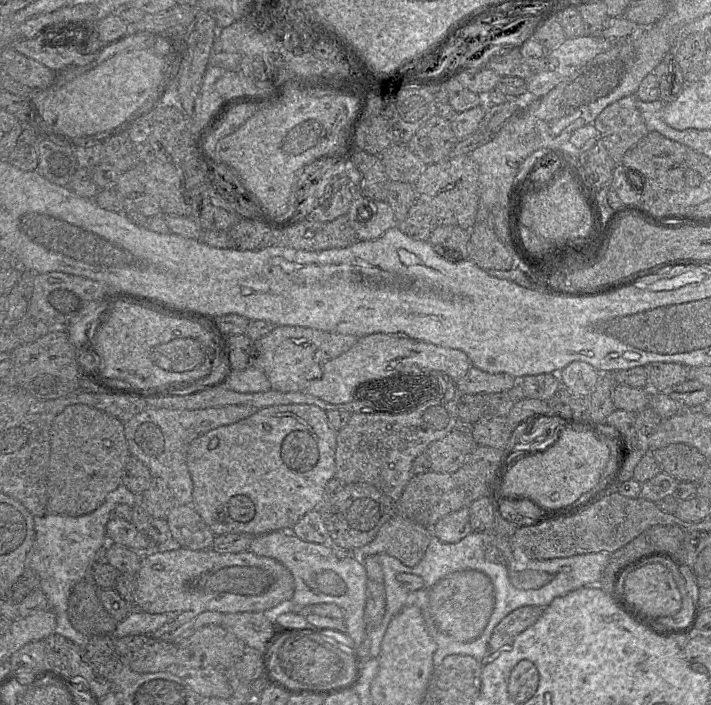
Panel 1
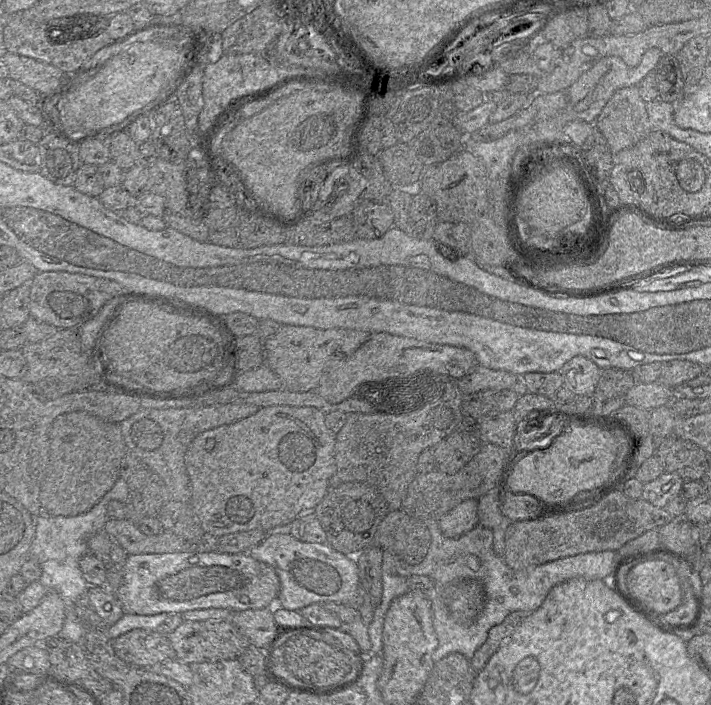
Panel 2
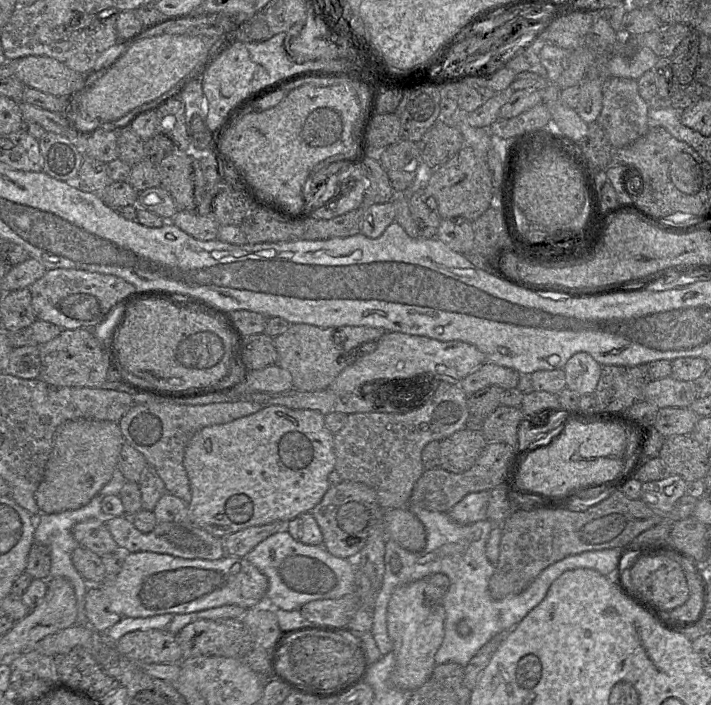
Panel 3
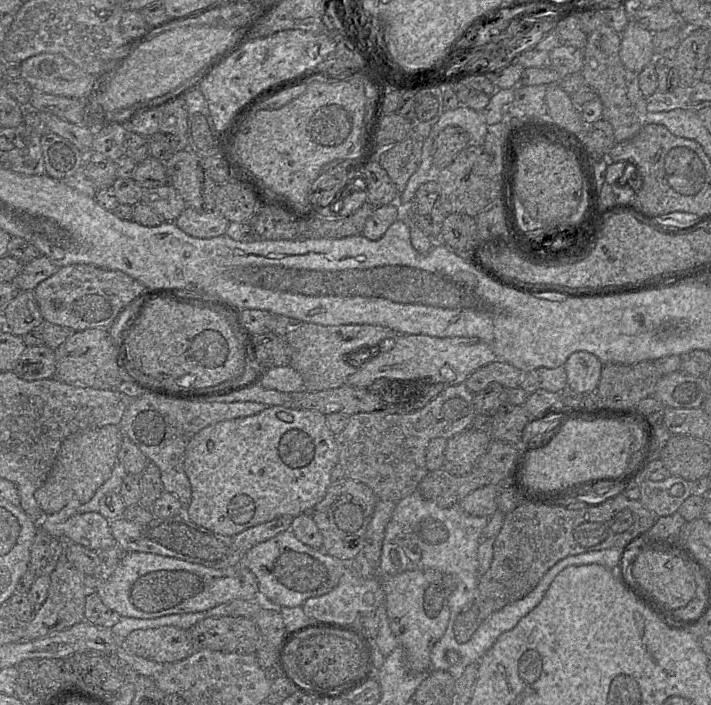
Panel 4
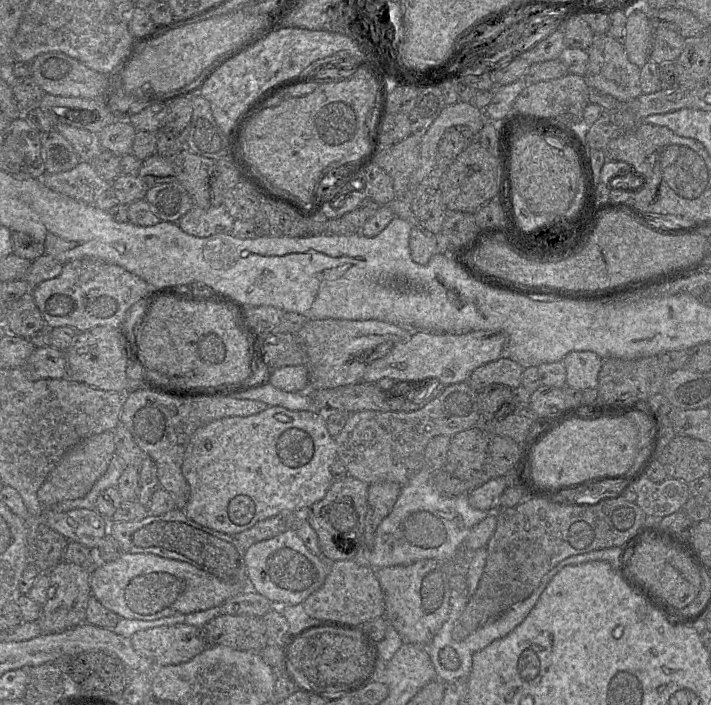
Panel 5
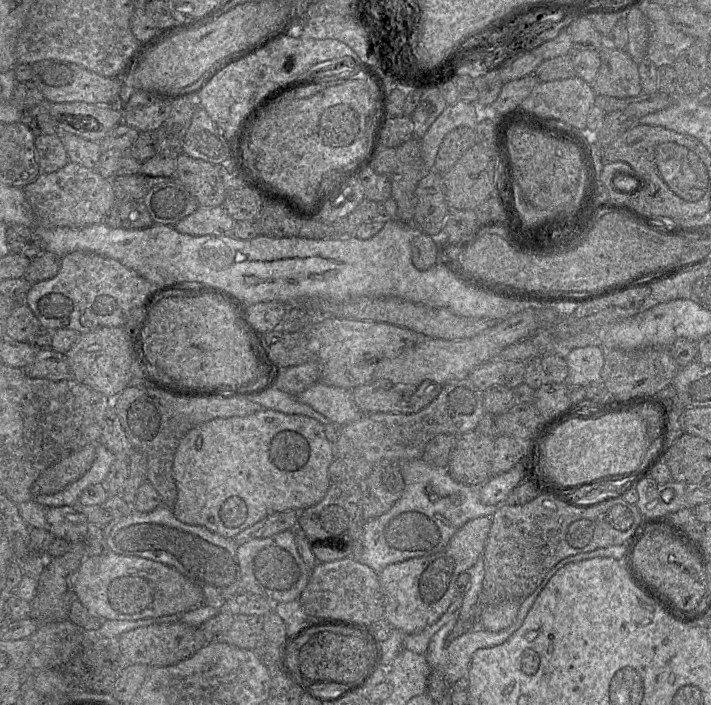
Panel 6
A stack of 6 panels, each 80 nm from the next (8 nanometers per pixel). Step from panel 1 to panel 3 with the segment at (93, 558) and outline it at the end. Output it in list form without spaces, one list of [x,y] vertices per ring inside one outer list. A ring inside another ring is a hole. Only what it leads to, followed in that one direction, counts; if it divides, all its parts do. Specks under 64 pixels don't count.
[[[116,468],[113,472],[111,480],[102,487],[102,489],[87,503],[85,506],[75,509],[67,510],[54,514],[40,514],[35,516],[35,532],[34,541],[36,543],[46,546],[50,552],[51,567],[50,578],[63,577],[66,578],[73,586],[76,605],[77,605],[77,622],[75,625],[87,625],[87,618],[85,612],[85,594],[87,588],[90,586],[83,577],[79,574],[72,563],[72,553],[79,546],[72,534],[72,528],[75,524],[92,519],[103,518],[101,511],[101,502],[104,497],[108,495],[119,495],[121,489],[126,483],[126,479],[121,471]]]

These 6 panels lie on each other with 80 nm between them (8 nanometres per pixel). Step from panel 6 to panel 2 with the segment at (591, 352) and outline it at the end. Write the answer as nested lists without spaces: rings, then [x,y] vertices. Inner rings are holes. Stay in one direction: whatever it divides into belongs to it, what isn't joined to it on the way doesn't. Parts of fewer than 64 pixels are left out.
[[[575,356],[559,372],[563,377],[564,387],[577,396],[592,396],[602,370],[587,357]]]

